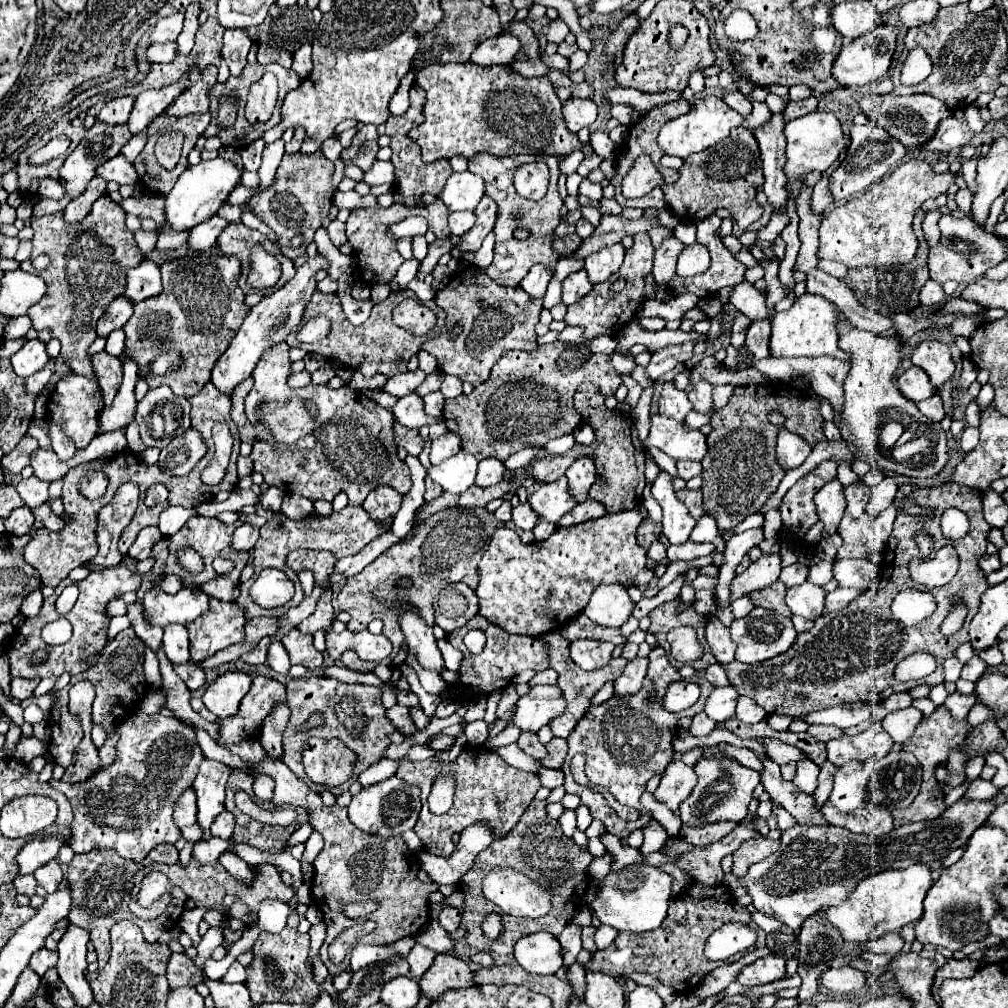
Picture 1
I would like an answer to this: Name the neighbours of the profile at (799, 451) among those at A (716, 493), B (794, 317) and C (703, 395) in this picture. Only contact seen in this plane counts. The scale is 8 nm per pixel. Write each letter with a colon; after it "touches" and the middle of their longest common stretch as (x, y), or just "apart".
A: touches (775, 453)
B: apart
C: apart

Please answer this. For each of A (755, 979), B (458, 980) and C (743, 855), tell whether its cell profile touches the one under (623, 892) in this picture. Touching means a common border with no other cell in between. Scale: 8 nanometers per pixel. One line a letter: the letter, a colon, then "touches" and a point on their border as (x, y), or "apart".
A: apart
B: apart
C: apart

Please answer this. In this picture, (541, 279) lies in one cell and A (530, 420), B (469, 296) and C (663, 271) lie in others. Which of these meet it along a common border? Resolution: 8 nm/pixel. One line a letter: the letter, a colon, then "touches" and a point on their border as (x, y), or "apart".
A: apart
B: touches (528, 294)
C: apart

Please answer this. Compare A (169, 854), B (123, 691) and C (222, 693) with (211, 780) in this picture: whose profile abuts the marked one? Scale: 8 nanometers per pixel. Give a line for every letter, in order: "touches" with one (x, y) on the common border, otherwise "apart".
A: apart
B: apart
C: apart

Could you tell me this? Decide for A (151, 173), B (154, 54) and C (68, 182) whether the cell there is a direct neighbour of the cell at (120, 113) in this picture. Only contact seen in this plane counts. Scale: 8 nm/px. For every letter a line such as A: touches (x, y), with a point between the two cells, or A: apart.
A: apart
B: apart
C: touches (110, 125)

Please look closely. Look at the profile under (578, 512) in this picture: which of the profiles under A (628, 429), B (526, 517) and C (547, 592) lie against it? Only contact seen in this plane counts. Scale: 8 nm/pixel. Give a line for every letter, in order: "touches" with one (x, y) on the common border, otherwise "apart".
A: touches (600, 503)
B: apart
C: touches (582, 522)

